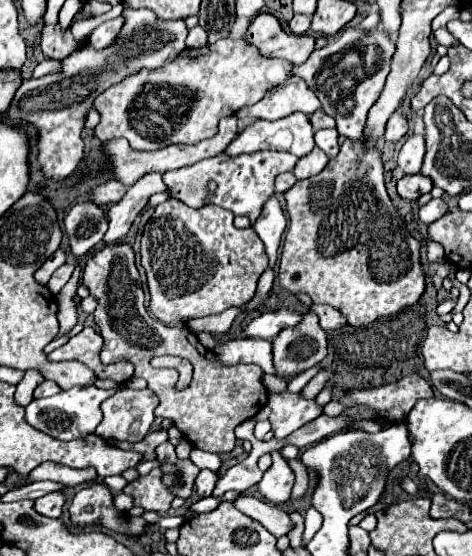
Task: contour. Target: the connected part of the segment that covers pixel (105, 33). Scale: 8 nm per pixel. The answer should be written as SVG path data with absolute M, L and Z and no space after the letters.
M117 17L117 19L111 19L111 21L101 23L101 25L95 27L93 33L87 37L85 45L93 47L93 49L97 49L97 51L103 51L103 49L111 47L111 45L115 43L117 35L119 35L121 29L123 29L123 23L125 23L123 17Z

